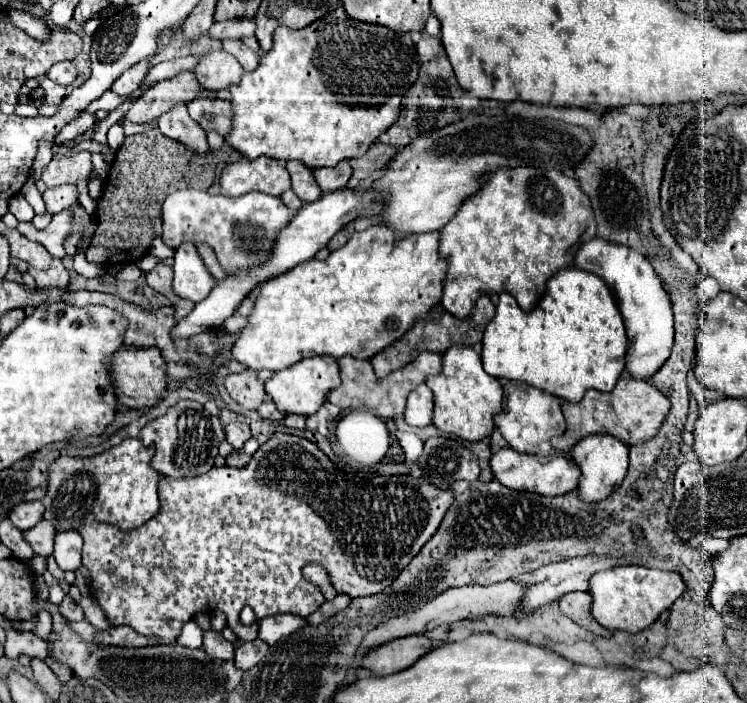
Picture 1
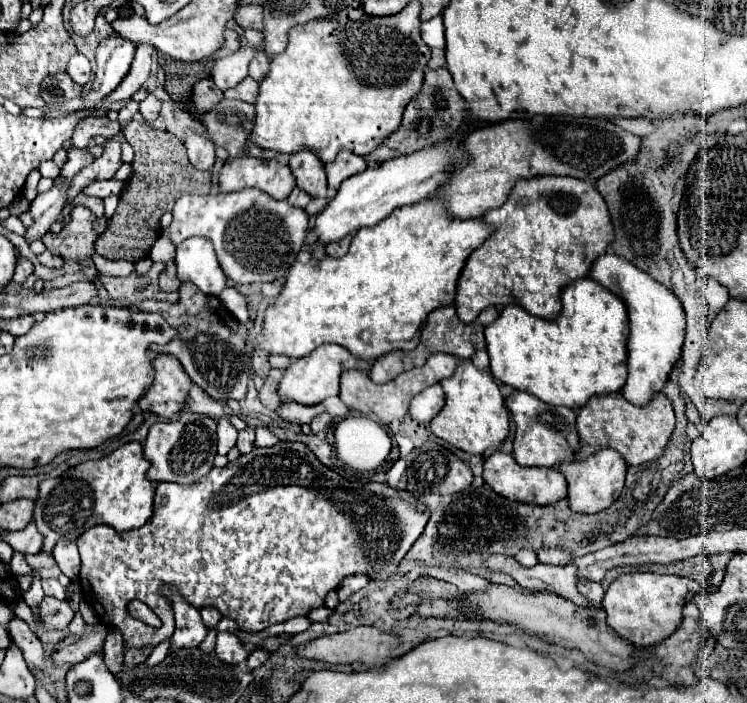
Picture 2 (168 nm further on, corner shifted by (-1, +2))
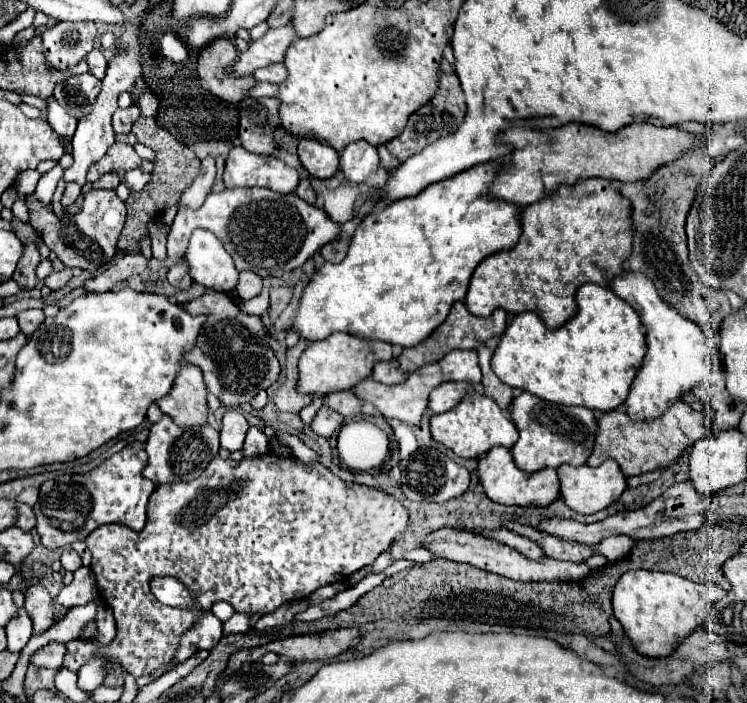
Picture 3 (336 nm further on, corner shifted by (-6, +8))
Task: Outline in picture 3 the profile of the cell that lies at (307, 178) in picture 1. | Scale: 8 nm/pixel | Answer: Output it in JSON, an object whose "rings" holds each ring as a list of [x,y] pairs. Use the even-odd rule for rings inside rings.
{"rings":[[[302,138],[298,144],[298,156],[302,166],[314,176],[314,178],[330,178],[338,172],[340,154],[330,148],[328,144],[322,144],[314,138]]]}

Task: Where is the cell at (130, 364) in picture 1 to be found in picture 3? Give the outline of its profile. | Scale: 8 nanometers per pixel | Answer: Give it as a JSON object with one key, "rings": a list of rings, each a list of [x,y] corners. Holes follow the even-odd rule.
{"rings":[[[184,364],[174,380],[168,396],[158,400],[158,408],[168,414],[178,426],[198,426],[208,422],[208,390],[202,380],[202,372]]]}

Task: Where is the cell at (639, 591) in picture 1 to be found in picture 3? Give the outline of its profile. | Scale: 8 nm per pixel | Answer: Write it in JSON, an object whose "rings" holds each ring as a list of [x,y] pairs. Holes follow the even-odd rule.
{"rings":[[[632,570],[620,576],[612,592],[612,608],[632,646],[648,658],[666,658],[706,618],[706,608],[726,592],[714,584],[696,584],[668,572]]]}

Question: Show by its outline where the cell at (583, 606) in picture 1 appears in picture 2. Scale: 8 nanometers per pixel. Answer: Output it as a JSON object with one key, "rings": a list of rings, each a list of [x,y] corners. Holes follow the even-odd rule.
{"rings":[[[491,556],[487,560],[489,568],[501,570],[509,574],[519,586],[529,588],[533,592],[545,590],[551,594],[557,594],[565,600],[571,600],[577,606],[591,606],[591,602],[579,594],[577,590],[577,568],[567,564],[567,566],[547,566],[547,564],[537,564],[533,568],[523,568],[515,558],[509,556]]]}

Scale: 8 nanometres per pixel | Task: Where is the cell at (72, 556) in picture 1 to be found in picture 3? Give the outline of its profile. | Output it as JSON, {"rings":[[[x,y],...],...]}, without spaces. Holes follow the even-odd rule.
{"rings":[[[64,548],[60,562],[62,562],[62,568],[68,570],[68,572],[76,572],[82,566],[82,560],[80,560],[78,552],[74,552],[72,548]]]}

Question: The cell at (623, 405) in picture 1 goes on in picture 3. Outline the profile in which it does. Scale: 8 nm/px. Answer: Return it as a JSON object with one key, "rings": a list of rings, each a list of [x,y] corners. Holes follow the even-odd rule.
{"rings":[[[682,400],[674,402],[664,416],[650,420],[650,422],[632,422],[624,408],[614,412],[606,412],[598,418],[598,436],[592,456],[588,458],[588,466],[600,466],[604,460],[612,458],[618,462],[624,476],[640,476],[644,472],[664,470],[672,466],[684,452],[694,444],[688,430],[696,430],[696,440],[702,440],[710,434],[712,422],[702,414],[692,410]]]}

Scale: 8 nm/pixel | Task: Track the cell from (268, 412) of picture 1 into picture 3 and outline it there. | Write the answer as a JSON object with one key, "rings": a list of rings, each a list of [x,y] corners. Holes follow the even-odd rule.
{"rings":[[[344,390],[344,392],[328,394],[326,406],[330,406],[336,412],[340,412],[344,418],[356,418],[360,414],[362,400],[356,398],[356,394],[352,390]]]}

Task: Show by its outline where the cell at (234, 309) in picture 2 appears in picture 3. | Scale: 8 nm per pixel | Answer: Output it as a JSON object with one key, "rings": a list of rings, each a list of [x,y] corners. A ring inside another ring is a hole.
{"rings":[[[264,290],[260,296],[242,302],[240,308],[242,308],[244,312],[248,312],[248,314],[258,314],[258,316],[262,316],[262,314],[268,310],[268,304],[270,304],[270,300],[268,300],[268,290]]]}

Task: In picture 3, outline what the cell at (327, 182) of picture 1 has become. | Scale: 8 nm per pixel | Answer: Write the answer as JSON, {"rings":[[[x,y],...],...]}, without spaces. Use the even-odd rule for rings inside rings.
{"rings":[[[366,140],[348,144],[346,150],[340,156],[340,170],[344,172],[348,182],[360,184],[366,180],[370,172],[376,172],[380,168],[378,162],[378,150],[376,146],[368,144]]]}

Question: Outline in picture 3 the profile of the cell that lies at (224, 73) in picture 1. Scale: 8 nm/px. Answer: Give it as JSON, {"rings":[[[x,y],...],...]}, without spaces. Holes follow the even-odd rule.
{"rings":[[[282,26],[268,30],[260,40],[254,40],[246,52],[242,52],[236,64],[230,68],[236,76],[250,76],[254,70],[264,68],[266,64],[276,64],[284,60],[286,48],[298,40],[294,26]]]}

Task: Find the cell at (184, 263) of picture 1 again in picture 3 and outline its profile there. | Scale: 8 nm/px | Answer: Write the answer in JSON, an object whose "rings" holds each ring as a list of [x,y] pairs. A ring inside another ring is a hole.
{"rings":[[[196,230],[186,252],[190,276],[208,290],[232,292],[238,284],[238,270],[222,242],[208,230]]]}

